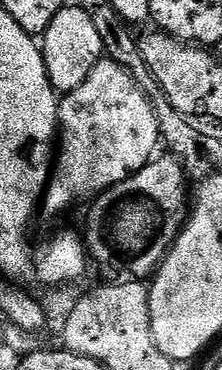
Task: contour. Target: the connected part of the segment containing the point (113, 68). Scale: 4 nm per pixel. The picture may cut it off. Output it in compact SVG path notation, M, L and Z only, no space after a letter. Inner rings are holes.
M102 59L86 75L82 87L63 94L58 101L58 152L54 157L54 168L48 179L48 188L42 194L42 209L56 217L67 209L75 207L79 201L87 202L104 193L110 187L134 176L142 167L153 160L161 144L158 115L142 87L118 63Z

